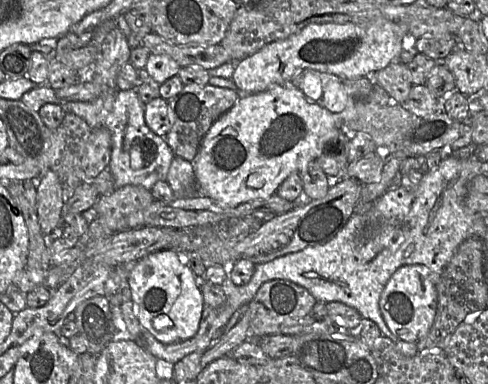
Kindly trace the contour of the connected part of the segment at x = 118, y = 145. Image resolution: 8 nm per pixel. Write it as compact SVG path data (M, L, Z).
M37 86L20 99L25 105L38 112L46 103L61 104L63 110L72 112L84 119L92 128L104 127L111 134L112 152L108 170L112 174L114 187L138 185L151 190L158 181L166 181L168 171L175 157L164 137L155 134L146 124L145 105L139 98L137 87L129 90L117 89L101 94L90 102L62 101L50 86Z

